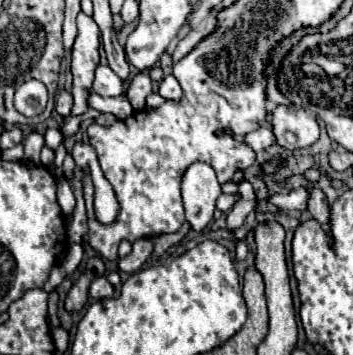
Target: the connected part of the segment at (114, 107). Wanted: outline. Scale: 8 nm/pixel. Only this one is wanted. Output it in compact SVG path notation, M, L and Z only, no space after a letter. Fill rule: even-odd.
M88 90L88 106L98 112L110 112L120 120L124 120L132 114L132 106L126 100L126 94L122 94L118 98L104 98L104 96L98 96L94 90Z

